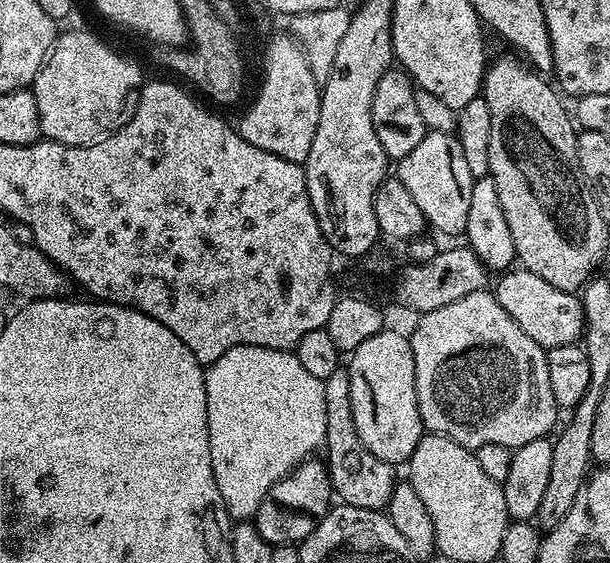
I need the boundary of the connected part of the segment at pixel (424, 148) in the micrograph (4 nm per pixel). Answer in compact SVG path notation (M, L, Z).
M426 131L423 141L399 160L396 167L396 179L407 185L407 193L423 209L426 224L445 235L464 236L474 177L471 169L467 169L463 145L459 145L456 134Z

